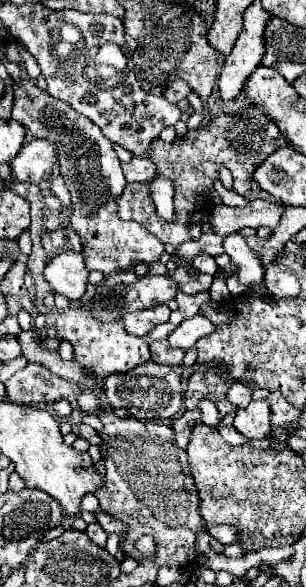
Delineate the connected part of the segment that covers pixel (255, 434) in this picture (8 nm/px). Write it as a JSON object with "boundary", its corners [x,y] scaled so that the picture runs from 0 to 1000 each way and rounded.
{"boundary":[[[869,680],[817,683],[810,693],[771,697],[765,727],[804,748],[863,748],[882,741],[882,710],[889,710],[889,700]]]}

